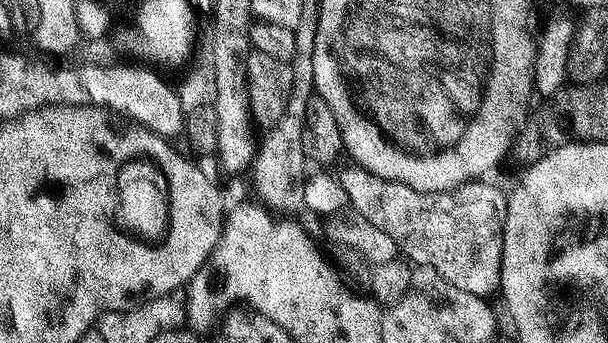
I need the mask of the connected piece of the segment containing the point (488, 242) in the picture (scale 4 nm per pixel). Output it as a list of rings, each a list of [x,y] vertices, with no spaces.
[[[351,167],[338,176],[351,211],[390,234],[413,265],[438,270],[458,290],[485,298],[497,295],[508,209],[505,189],[484,184],[488,182],[469,182],[450,192],[416,192],[402,182],[383,180],[362,167]]]

